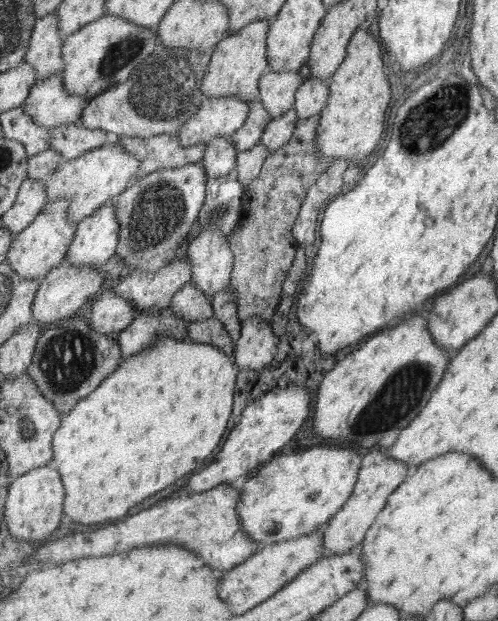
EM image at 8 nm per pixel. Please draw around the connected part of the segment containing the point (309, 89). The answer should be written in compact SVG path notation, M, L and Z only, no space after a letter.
M323 78L305 80L300 89L297 90L296 95L295 109L297 110L299 121L321 114L327 107L329 98L329 81L325 81Z

